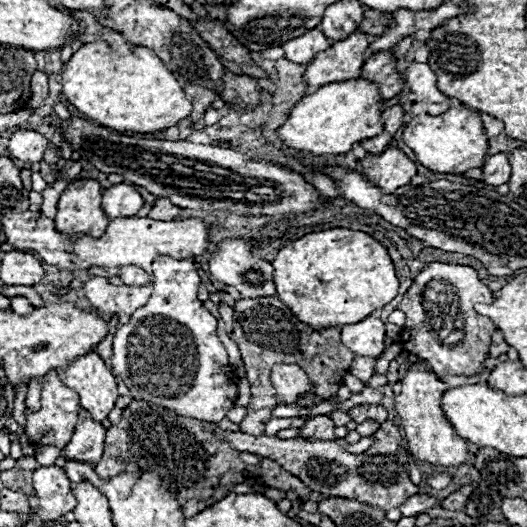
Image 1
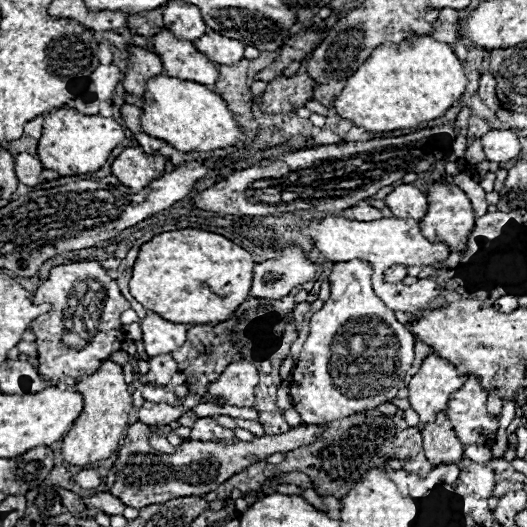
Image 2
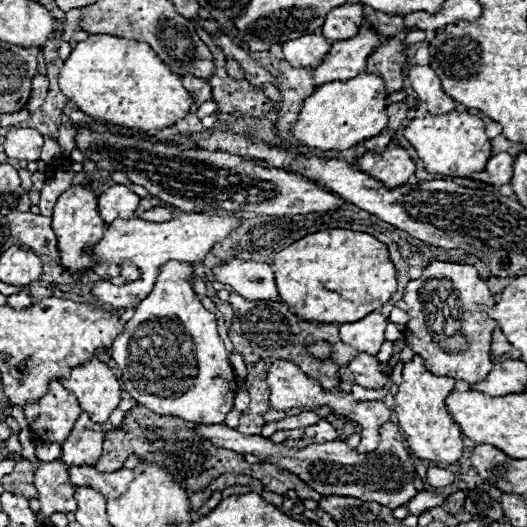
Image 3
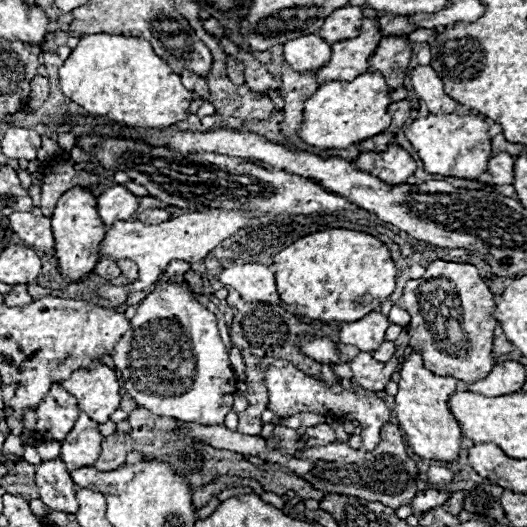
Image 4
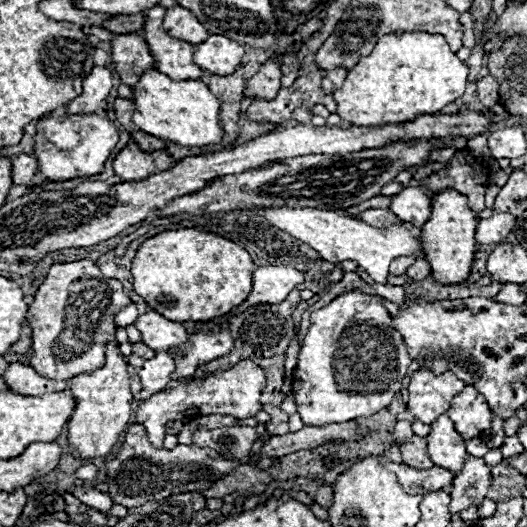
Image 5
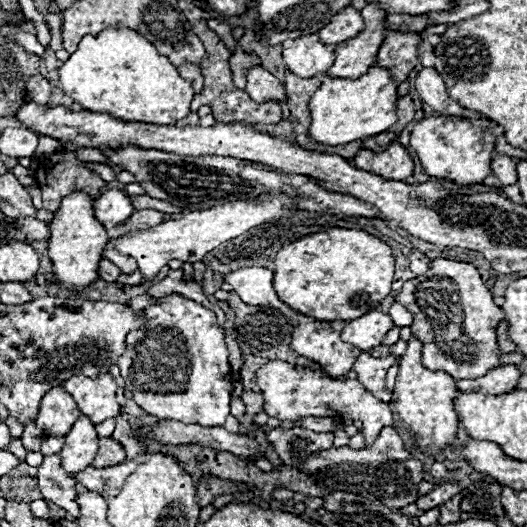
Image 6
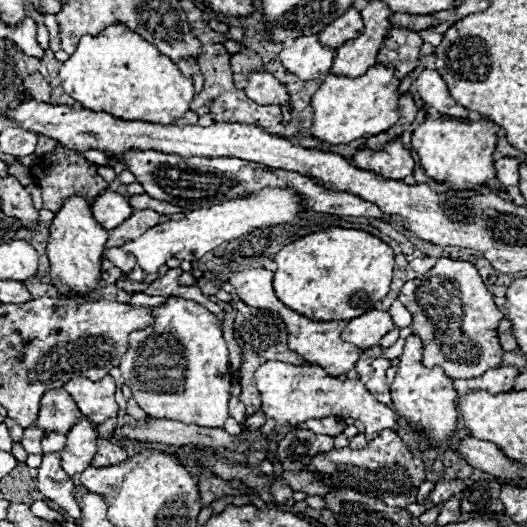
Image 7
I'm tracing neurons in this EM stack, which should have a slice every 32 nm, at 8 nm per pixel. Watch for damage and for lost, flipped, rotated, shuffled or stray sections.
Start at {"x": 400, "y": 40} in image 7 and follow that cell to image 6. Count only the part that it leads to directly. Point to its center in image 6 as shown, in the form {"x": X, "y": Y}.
{"x": 398, "y": 54}

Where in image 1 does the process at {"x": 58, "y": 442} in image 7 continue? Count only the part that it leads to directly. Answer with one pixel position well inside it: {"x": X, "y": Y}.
{"x": 48, "y": 456}

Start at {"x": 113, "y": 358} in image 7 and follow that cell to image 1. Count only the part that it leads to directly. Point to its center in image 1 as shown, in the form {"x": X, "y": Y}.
{"x": 49, "y": 338}

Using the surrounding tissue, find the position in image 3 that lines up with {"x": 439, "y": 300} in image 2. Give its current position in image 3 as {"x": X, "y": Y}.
{"x": 87, "y": 300}

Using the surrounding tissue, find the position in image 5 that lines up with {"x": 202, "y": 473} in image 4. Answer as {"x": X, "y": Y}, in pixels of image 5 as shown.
{"x": 324, "y": 473}

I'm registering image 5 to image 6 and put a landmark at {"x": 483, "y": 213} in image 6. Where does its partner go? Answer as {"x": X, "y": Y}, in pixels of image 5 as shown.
{"x": 43, "y": 213}

